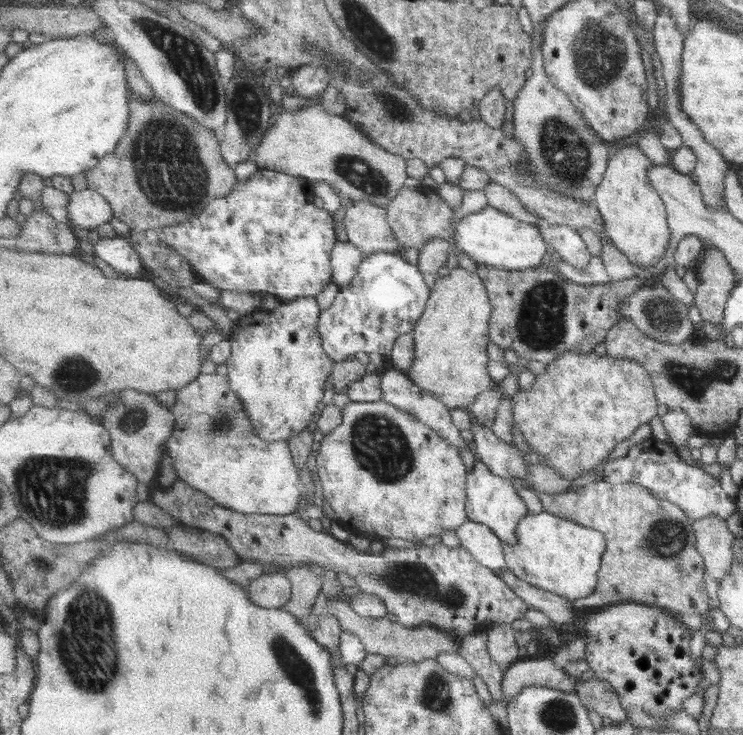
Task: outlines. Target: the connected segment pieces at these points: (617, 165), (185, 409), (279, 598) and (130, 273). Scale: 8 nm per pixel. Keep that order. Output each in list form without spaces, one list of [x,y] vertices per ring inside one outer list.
[[[625,144],[614,154],[609,153],[601,181],[595,187],[594,201],[601,220],[604,231],[609,237],[610,243],[627,257],[633,266],[649,267],[663,258],[669,241],[669,228],[666,222],[665,208],[655,189],[647,180],[647,172],[654,164],[649,157],[639,150],[636,144]]]
[[[200,374],[179,389],[173,411],[177,422],[168,441],[168,452],[178,480],[205,492],[220,506],[235,512],[297,514],[303,490],[290,441],[268,441],[260,437],[244,400],[231,388],[228,375]]]
[[[277,569],[276,573],[264,573],[257,580],[253,580],[247,587],[249,597],[257,605],[281,609],[292,597],[292,582],[285,570]]]
[[[123,236],[103,237],[96,242],[93,249],[103,262],[126,278],[137,278],[143,270],[136,247]]]

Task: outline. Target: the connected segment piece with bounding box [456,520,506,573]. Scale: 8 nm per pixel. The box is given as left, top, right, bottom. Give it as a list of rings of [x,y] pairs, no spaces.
[[[469,520],[456,529],[464,547],[482,566],[490,571],[505,569],[502,542],[493,535],[489,526]]]

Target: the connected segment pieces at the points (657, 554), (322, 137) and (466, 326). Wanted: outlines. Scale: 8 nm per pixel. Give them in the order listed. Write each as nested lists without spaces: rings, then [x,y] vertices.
[[[593,481],[585,486],[571,487],[562,494],[543,494],[531,489],[539,498],[543,512],[569,520],[578,526],[601,532],[605,539],[605,552],[600,559],[597,582],[588,597],[576,598],[571,605],[576,609],[585,606],[609,606],[617,602],[635,602],[645,606],[679,612],[679,614],[706,614],[710,608],[709,597],[703,584],[704,565],[696,552],[692,522],[671,502],[654,498],[645,488],[625,482],[608,484]]]
[[[319,104],[297,112],[277,109],[275,123],[254,153],[258,169],[285,171],[285,174],[308,178],[312,183],[330,184],[340,194],[343,208],[347,209],[357,201],[369,201],[387,208],[407,182],[406,158],[388,152],[349,119],[329,114]]]
[[[463,267],[451,269],[445,277],[439,277],[431,283],[431,293],[425,312],[421,315],[413,336],[415,340],[415,362],[407,376],[421,388],[437,393],[449,408],[465,410],[467,405],[472,406],[477,397],[491,388],[489,372],[487,371],[487,346],[489,346],[489,317],[492,312],[492,303],[484,280],[478,271],[469,271]]]

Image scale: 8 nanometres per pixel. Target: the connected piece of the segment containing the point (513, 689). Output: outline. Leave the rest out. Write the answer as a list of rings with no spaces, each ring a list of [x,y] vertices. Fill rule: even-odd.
[[[551,658],[517,660],[502,673],[500,682],[506,704],[509,697],[517,696],[525,686],[553,687],[564,693],[574,693],[575,684],[577,680],[557,668]]]

